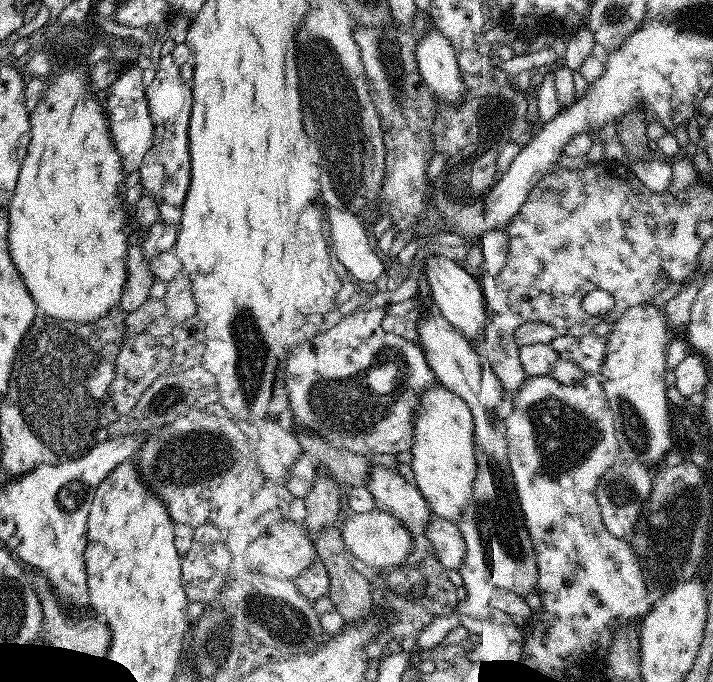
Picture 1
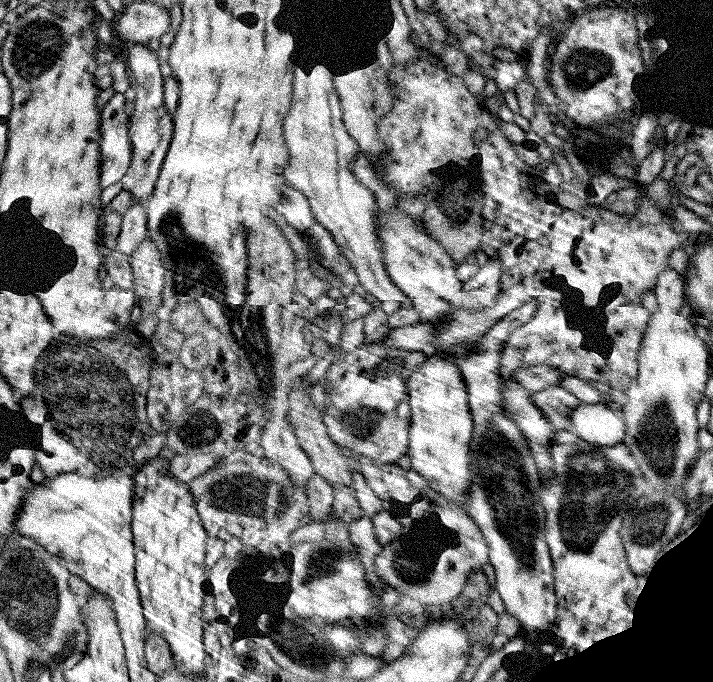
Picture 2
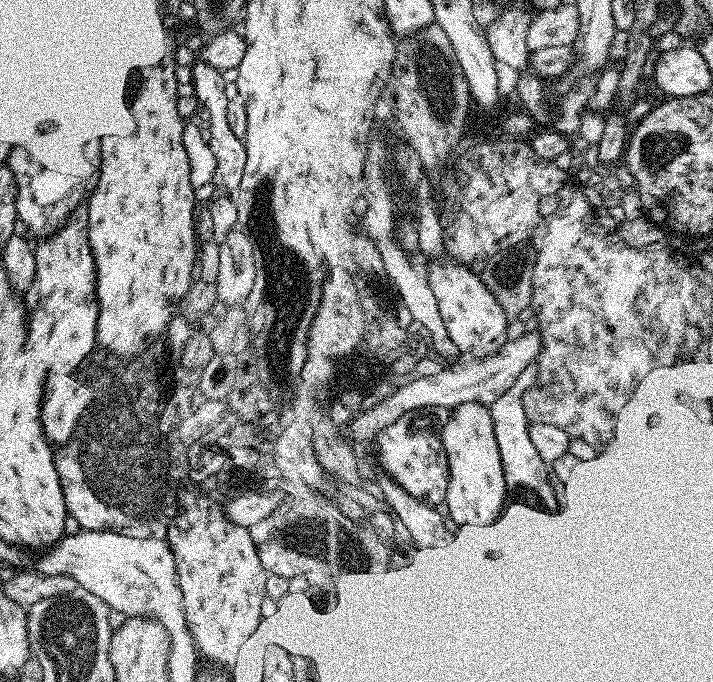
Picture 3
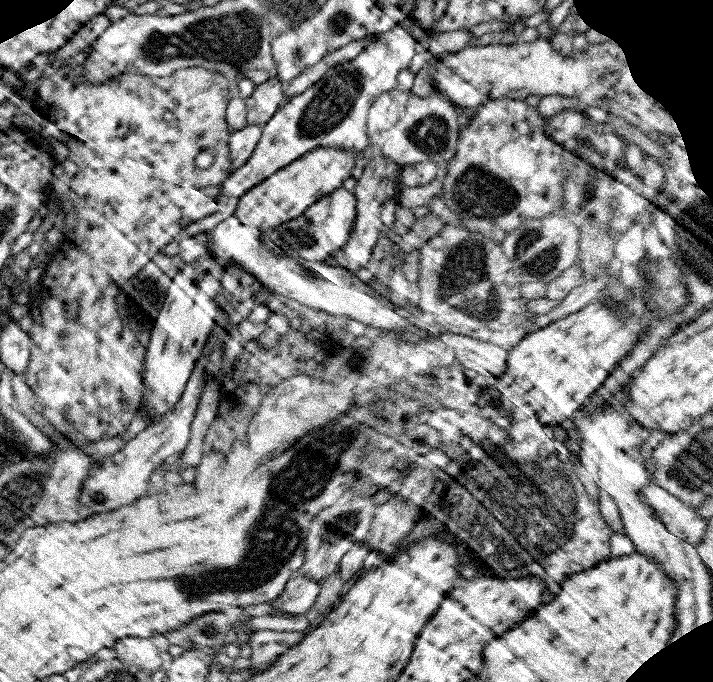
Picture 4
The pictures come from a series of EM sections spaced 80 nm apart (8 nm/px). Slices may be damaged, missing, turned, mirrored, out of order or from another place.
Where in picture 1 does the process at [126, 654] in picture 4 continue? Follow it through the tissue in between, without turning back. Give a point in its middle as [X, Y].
[147, 8]

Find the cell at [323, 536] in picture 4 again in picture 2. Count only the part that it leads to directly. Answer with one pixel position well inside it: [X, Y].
[148, 272]

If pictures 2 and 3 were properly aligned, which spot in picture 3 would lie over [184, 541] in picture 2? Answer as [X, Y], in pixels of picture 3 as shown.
[240, 582]

